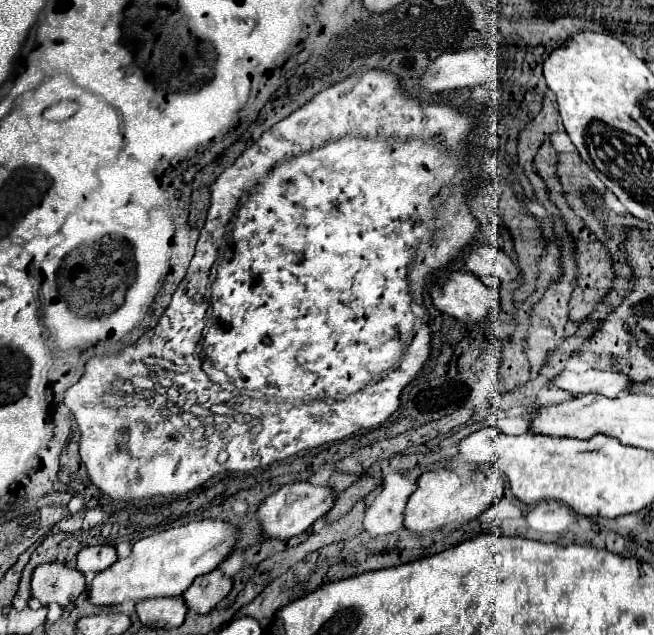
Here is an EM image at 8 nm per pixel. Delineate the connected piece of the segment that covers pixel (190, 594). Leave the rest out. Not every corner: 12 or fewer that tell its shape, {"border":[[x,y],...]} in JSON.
{"border":[[220,570],[198,576],[182,594],[208,614],[232,588]]}

